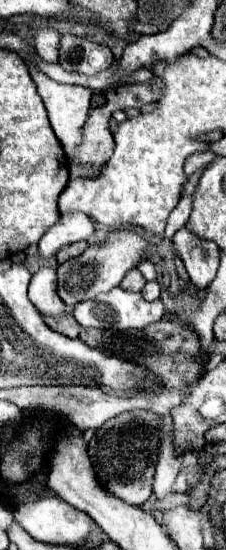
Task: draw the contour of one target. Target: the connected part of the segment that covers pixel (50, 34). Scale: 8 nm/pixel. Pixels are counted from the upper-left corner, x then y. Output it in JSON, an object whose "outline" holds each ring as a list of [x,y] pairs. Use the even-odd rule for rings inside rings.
{"outline":[[[37,29],[33,33],[33,47],[41,59],[55,63],[59,59],[59,39],[61,35],[55,29]]]}

